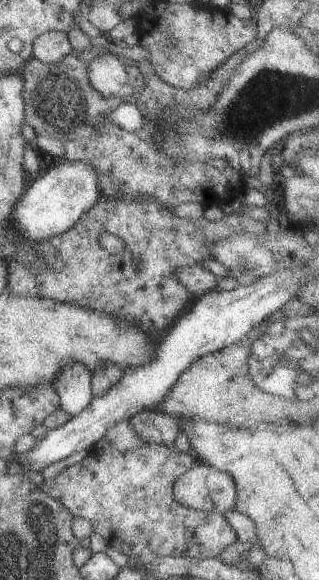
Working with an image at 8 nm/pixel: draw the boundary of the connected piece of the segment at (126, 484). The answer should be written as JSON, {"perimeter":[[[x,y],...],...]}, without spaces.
{"perimeter":[[[144,443],[143,446],[126,452],[115,448],[90,450],[89,455],[77,465],[63,469],[53,479],[44,480],[40,489],[59,501],[73,517],[89,521],[93,531],[105,538],[107,546],[124,553],[137,563],[154,564],[160,557],[217,558],[238,537],[227,518],[220,513],[194,510],[181,505],[174,498],[174,483],[177,478],[191,469],[196,457],[191,452],[179,451],[174,445]]]}

